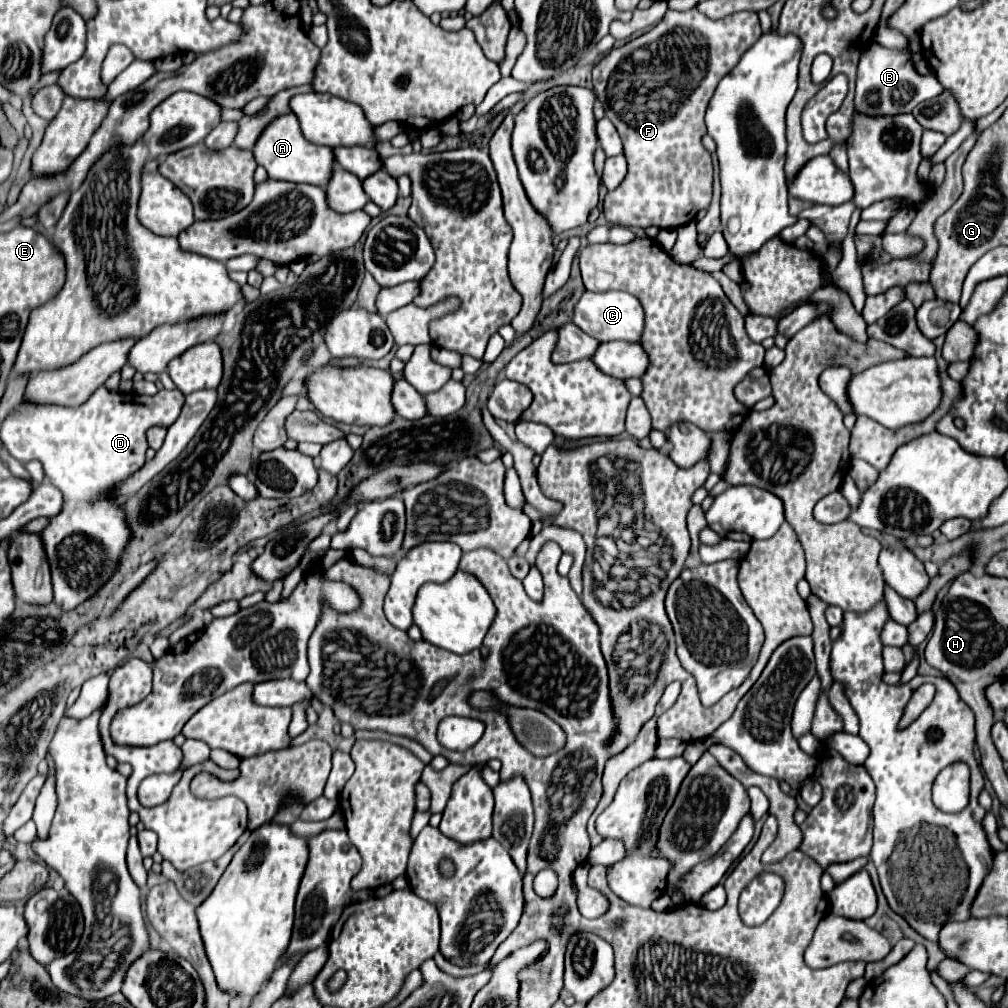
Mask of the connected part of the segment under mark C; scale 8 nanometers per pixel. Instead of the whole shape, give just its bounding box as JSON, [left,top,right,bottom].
[573,290,645,342]

